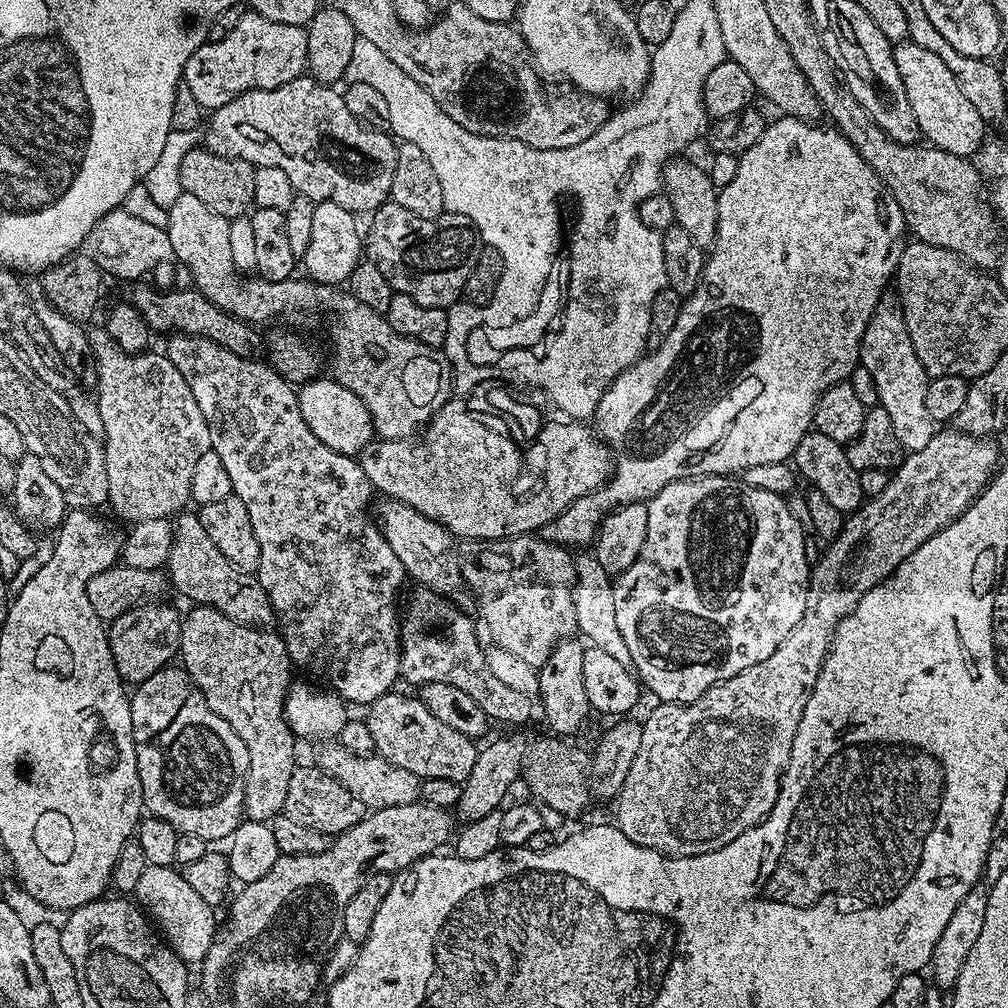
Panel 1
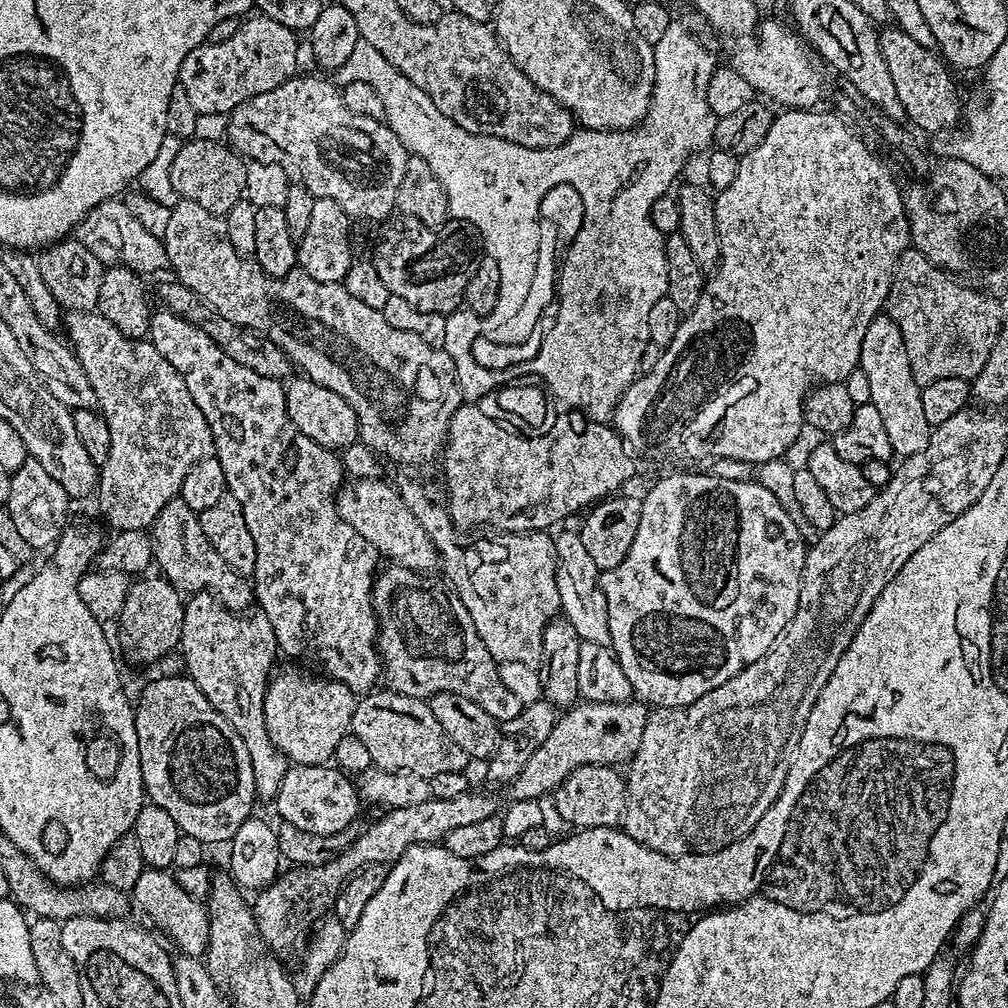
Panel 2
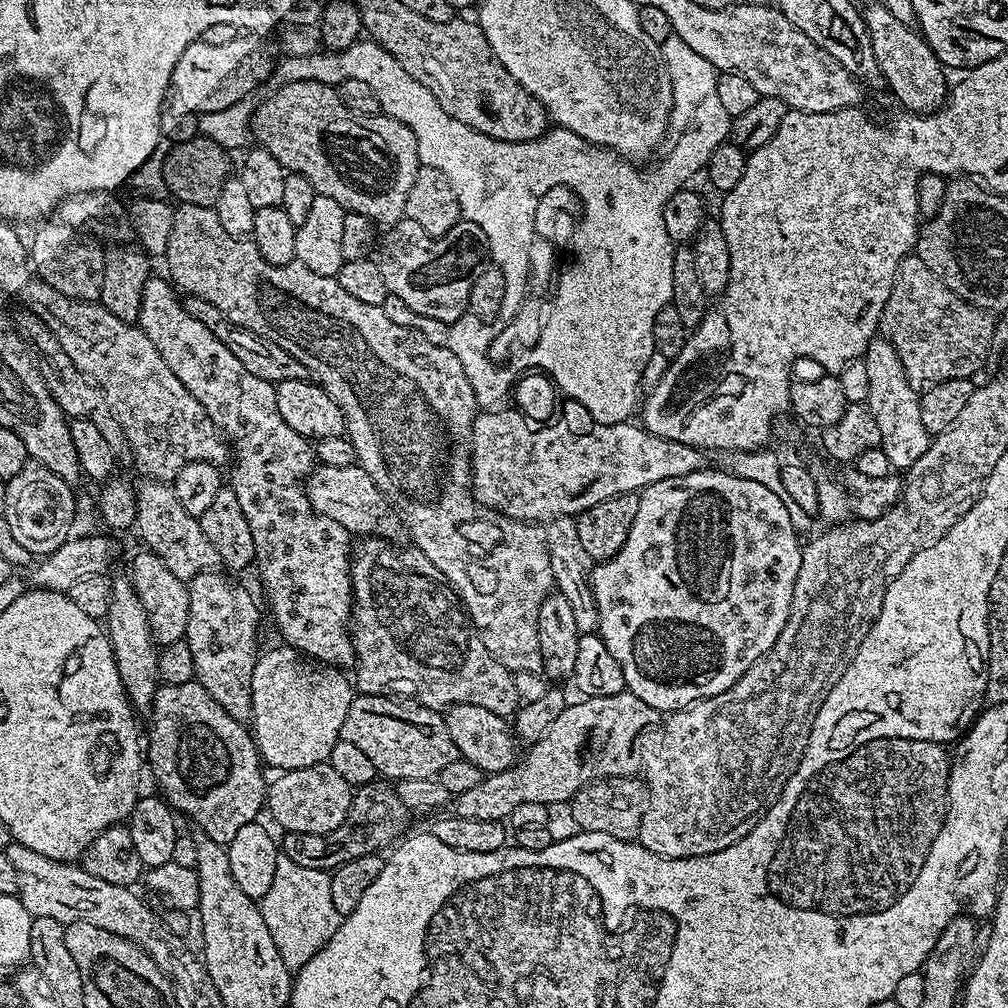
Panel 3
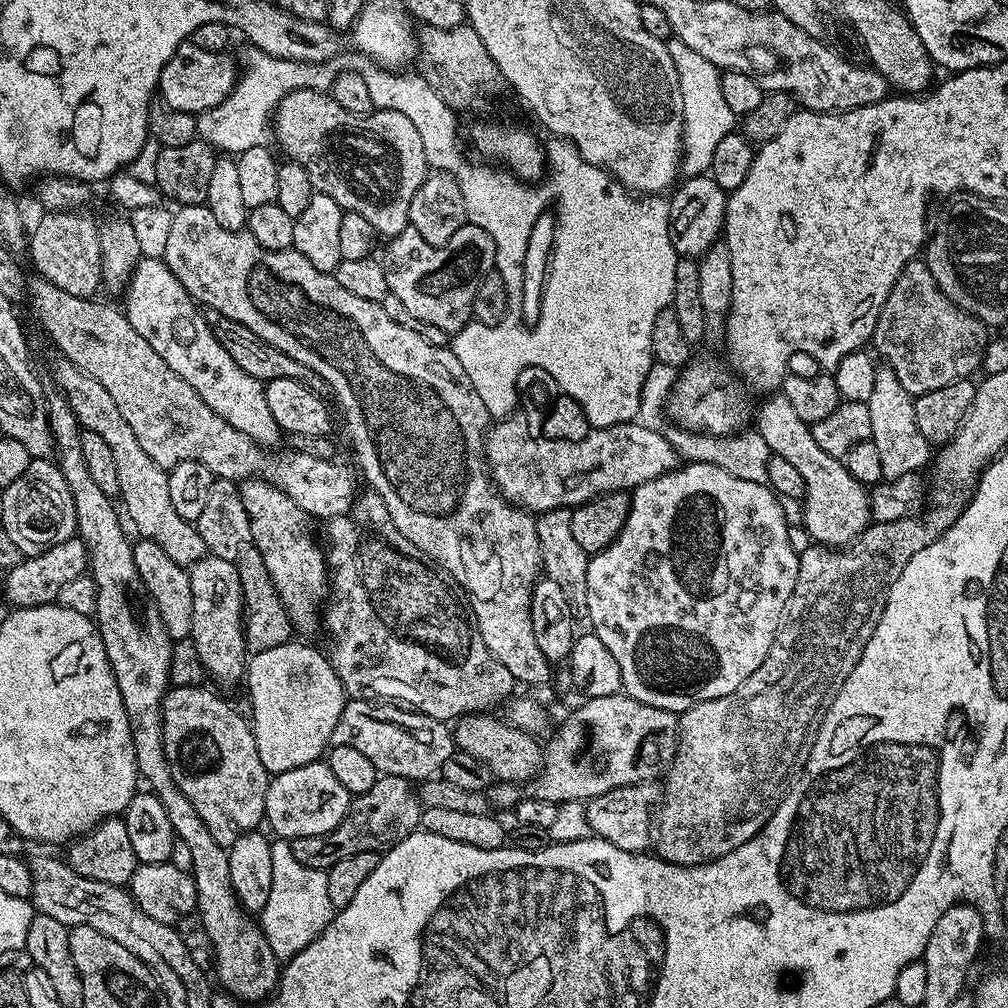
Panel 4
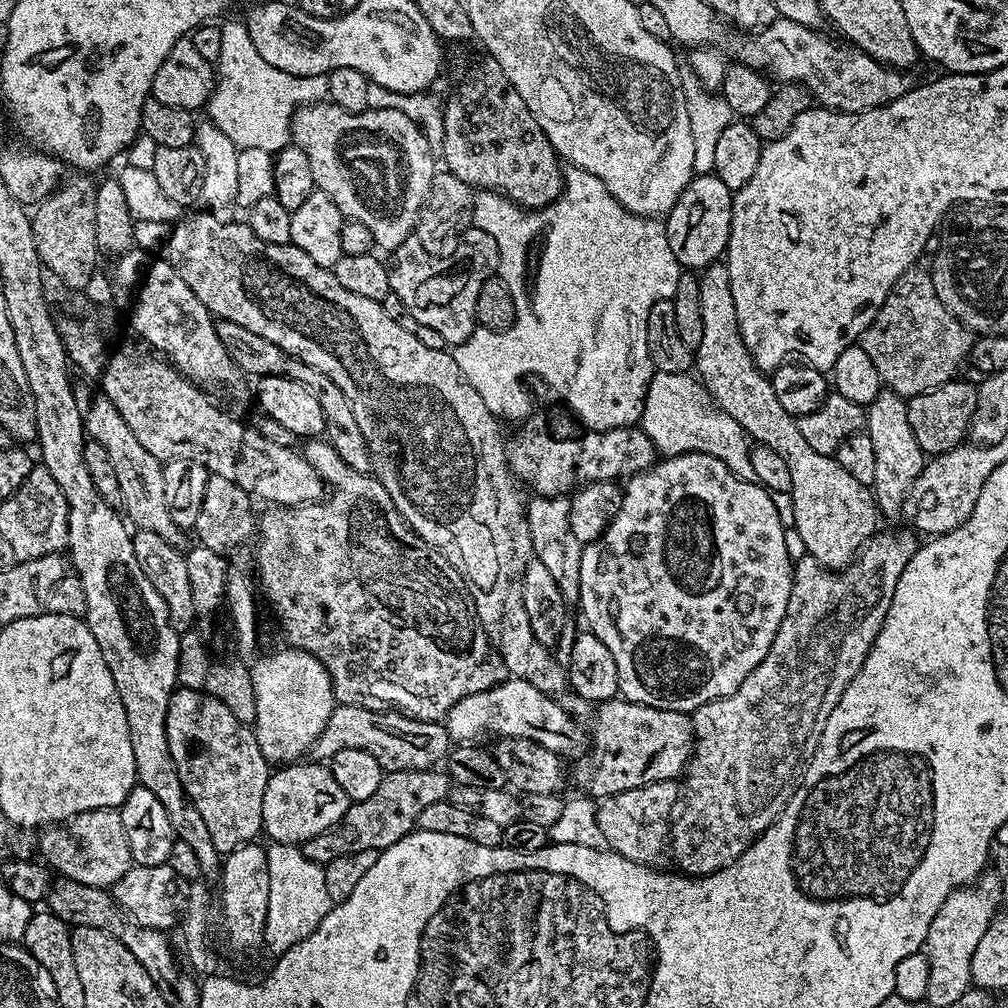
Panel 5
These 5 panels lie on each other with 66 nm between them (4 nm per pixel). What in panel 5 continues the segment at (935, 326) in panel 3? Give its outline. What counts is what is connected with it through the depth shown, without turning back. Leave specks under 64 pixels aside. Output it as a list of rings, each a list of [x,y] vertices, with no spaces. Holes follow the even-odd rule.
[[[906,271],[898,278],[898,282],[894,282],[894,286],[888,291],[886,302],[876,311],[870,326],[858,341],[874,362],[883,387],[903,398],[917,396],[929,388],[937,388],[957,379],[959,372],[956,371],[959,368],[961,371],[962,365],[967,361],[974,339],[973,333],[969,332],[964,323],[938,298],[931,275],[927,271],[916,271]]]

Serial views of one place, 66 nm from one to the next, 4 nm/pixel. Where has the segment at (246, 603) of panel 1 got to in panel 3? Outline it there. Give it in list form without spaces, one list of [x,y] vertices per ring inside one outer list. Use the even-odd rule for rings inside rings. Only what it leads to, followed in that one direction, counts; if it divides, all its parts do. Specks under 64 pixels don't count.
[[[149,479],[148,484],[135,489],[136,523],[135,531],[140,531],[144,539],[143,547],[153,552],[179,580],[190,581],[198,574],[213,571],[220,564],[218,550],[210,546],[206,534],[202,534],[202,526],[197,517],[186,514],[182,510],[182,502],[178,502],[176,491],[171,483]]]

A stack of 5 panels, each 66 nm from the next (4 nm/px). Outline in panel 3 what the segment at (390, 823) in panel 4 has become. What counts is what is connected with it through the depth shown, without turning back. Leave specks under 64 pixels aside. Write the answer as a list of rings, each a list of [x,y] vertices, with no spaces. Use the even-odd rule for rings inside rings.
[[[391,783],[363,784],[361,788],[353,791],[350,810],[342,826],[338,826],[338,830],[330,830],[326,834],[284,832],[282,852],[296,865],[331,873],[338,866],[354,858],[380,854],[391,849],[409,831],[408,819],[410,819],[408,807],[402,802],[402,798],[398,798],[396,789]]]

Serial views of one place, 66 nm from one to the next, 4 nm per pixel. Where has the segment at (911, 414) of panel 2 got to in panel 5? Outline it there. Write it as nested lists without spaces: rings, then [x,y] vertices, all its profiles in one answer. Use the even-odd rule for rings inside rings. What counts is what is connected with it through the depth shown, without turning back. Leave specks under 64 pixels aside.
[[[882,389],[867,407],[868,437],[874,444],[875,475],[871,489],[881,517],[899,517],[904,510],[904,499],[926,463],[926,453],[918,446],[918,438],[910,429],[907,401],[896,392]]]

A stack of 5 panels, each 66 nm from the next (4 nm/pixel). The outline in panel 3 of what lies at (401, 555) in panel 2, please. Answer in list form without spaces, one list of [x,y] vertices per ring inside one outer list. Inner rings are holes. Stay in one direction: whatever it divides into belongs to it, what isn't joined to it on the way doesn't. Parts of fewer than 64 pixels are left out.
[[[356,464],[317,467],[306,481],[306,491],[313,513],[338,522],[338,526],[342,526],[350,534],[355,534],[360,538],[399,541],[396,539],[399,538],[400,532],[402,534],[402,521],[383,493],[380,492],[374,478],[370,478],[370,474],[366,474],[364,468]]]

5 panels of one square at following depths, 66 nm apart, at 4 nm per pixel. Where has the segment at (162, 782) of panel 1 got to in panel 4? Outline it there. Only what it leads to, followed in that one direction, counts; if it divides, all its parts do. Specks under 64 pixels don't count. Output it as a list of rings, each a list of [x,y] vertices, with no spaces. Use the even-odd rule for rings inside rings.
[[[208,686],[195,688],[169,687],[164,695],[162,706],[162,730],[164,731],[164,750],[170,764],[170,774],[178,782],[178,790],[194,802],[194,810],[202,817],[202,822],[214,834],[214,842],[231,846],[243,832],[261,827],[266,806],[266,790],[270,779],[269,772],[258,758],[251,723],[244,720],[219,696],[211,692]]]

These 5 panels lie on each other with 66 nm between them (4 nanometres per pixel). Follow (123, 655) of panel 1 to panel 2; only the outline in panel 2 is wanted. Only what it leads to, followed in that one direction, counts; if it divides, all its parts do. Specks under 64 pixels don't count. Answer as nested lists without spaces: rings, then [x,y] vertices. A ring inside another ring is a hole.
[[[144,574],[133,579],[128,585],[128,593],[118,617],[120,640],[129,658],[152,666],[166,653],[177,651],[185,603],[182,593],[159,574]]]

